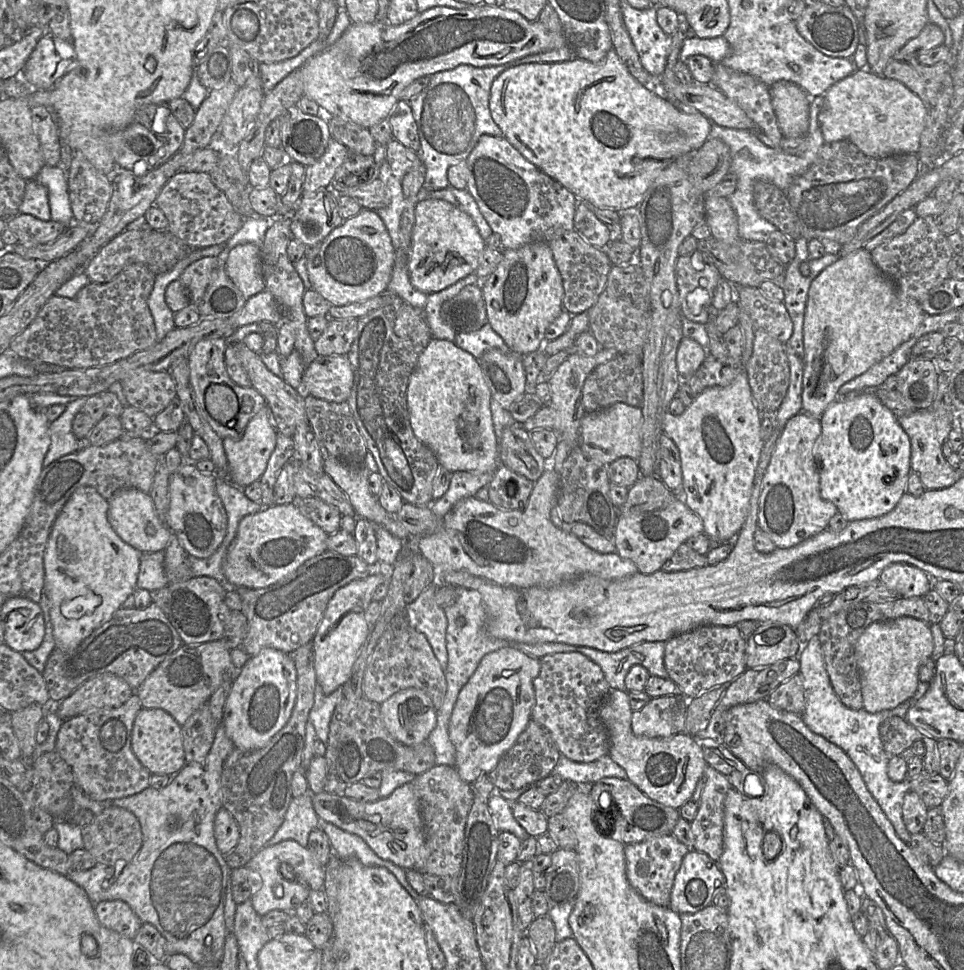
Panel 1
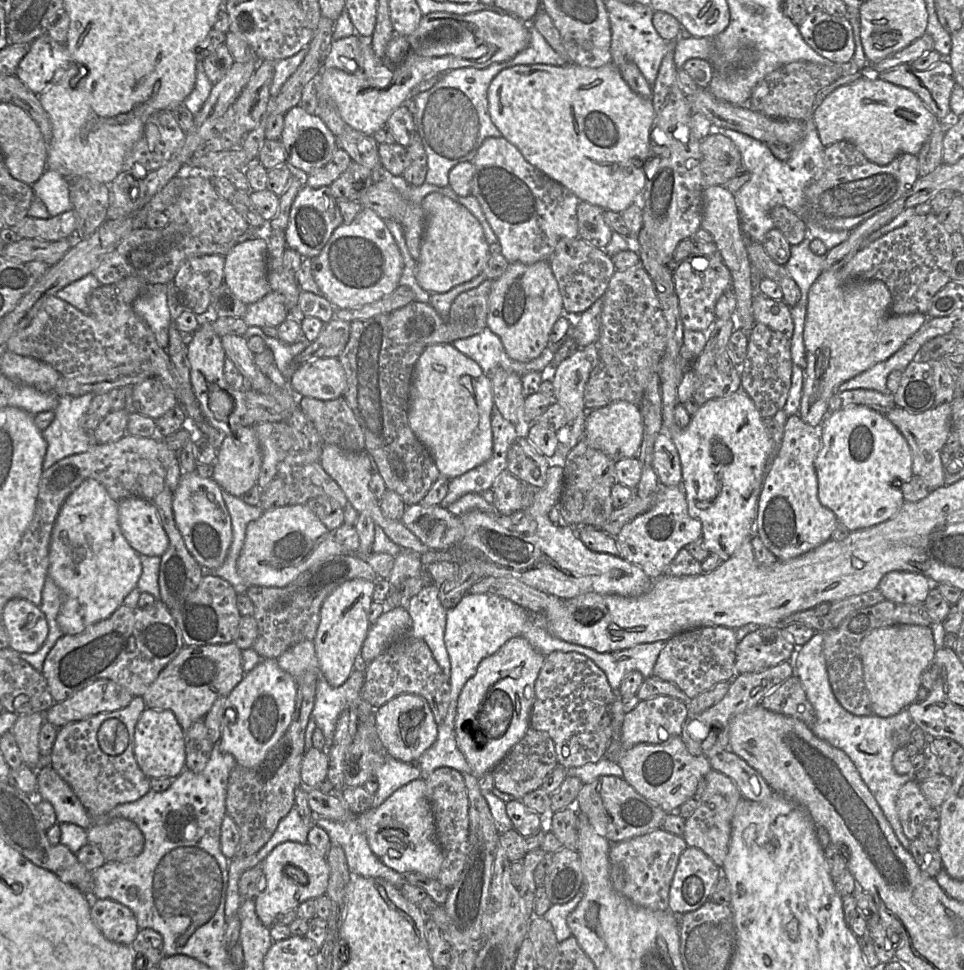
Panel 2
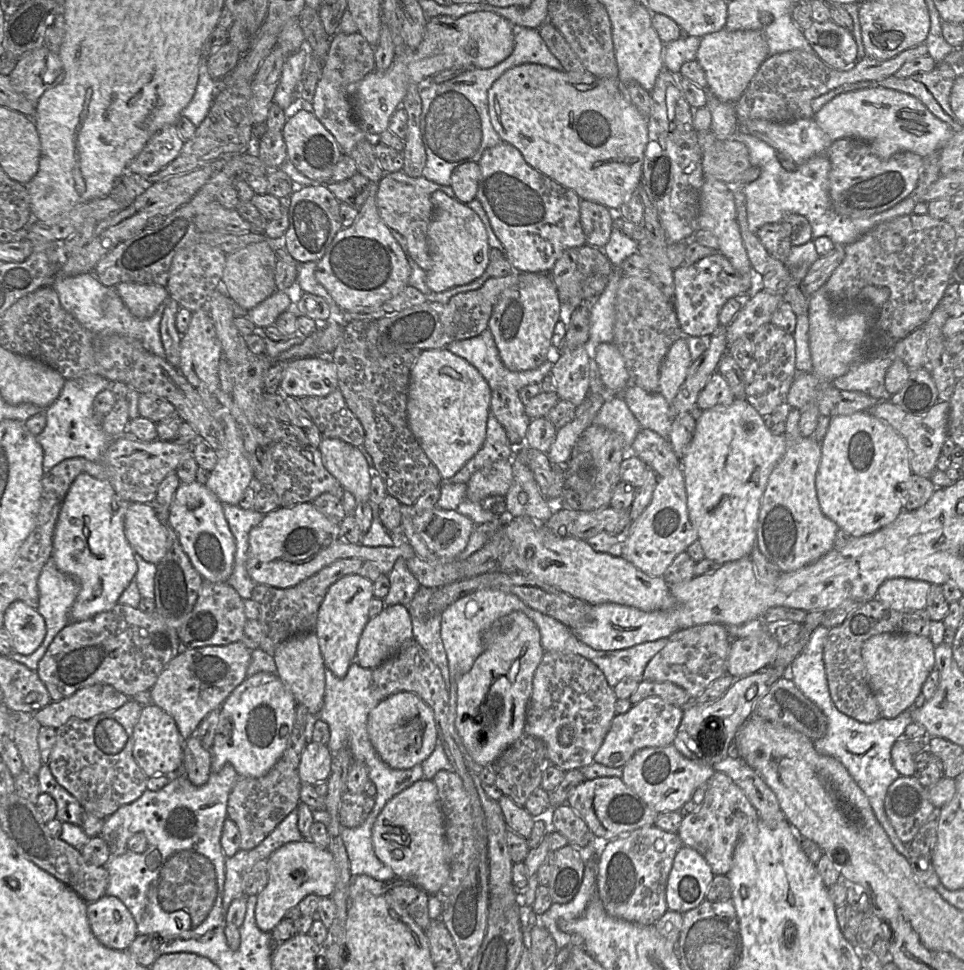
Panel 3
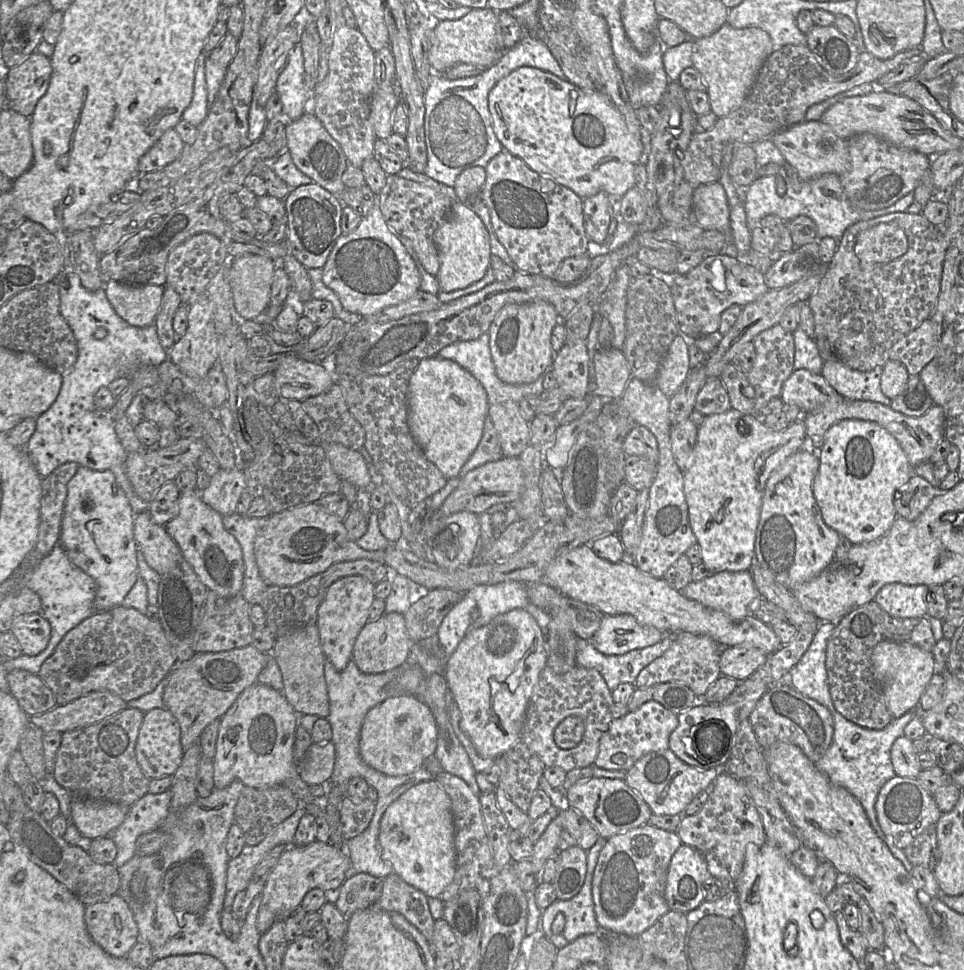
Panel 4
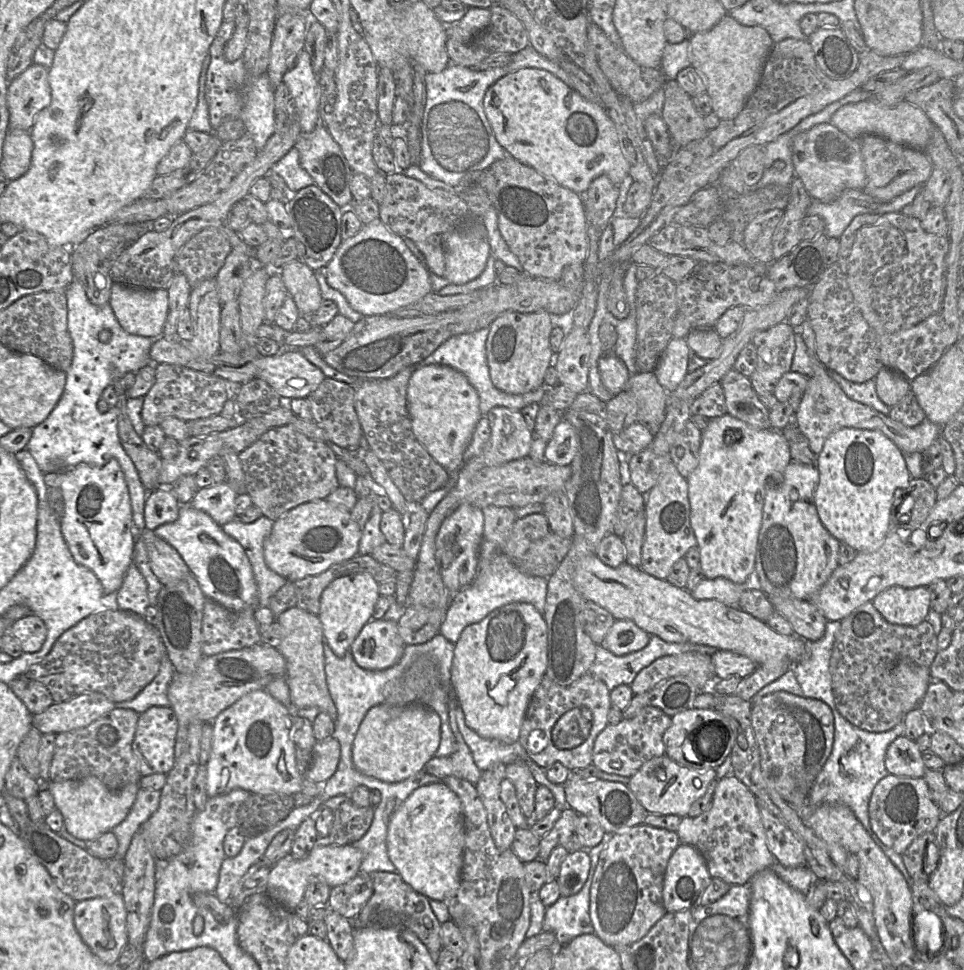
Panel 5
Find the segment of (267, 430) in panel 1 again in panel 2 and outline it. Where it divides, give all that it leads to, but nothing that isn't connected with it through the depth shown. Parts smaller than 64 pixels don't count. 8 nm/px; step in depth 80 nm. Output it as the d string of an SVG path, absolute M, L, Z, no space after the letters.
M252 426L224 435L213 463L212 479L223 491L240 497L257 483L261 450Z

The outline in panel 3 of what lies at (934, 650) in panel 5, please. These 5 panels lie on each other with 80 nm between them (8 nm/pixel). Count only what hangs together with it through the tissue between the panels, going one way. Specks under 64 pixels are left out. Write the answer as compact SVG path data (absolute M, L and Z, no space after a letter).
M872 599L848 614L842 624L829 629L824 642L823 661L831 699L843 714L862 723L873 723L881 718L878 703L866 681L862 646L872 636L882 633L930 636L930 617L926 609L911 612L896 611L878 599Z

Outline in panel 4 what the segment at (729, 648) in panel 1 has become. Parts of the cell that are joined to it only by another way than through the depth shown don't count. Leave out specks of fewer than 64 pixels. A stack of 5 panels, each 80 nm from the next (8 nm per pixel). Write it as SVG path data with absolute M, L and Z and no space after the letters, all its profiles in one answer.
M678 632L672 636L670 648L640 671L634 686L648 688L659 683L680 681L687 685L698 698L702 698L708 688L721 676L719 660L723 647L706 635Z

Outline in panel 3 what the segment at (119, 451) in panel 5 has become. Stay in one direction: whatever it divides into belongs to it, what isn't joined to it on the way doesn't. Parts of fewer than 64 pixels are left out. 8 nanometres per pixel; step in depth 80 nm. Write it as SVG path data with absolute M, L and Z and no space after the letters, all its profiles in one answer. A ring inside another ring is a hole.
M94 271L70 277L55 274L52 287L56 290L63 309L85 329L98 335L119 334L134 338L140 341L147 351L161 358L166 357L160 334L160 322L166 305L165 301L150 318L139 319L130 313L115 287L106 287L101 284ZM85 374L72 379L66 379L58 398L51 406L45 409L46 425L42 432L36 436L37 441L43 448L42 465L44 473L50 471L55 465L68 458L83 457L90 461L98 461L101 458L112 439L116 437L110 437L102 428L101 420L97 420L94 417L96 412L93 408L93 401L100 391L107 388L111 389L113 382L120 381L110 381L97 374Z

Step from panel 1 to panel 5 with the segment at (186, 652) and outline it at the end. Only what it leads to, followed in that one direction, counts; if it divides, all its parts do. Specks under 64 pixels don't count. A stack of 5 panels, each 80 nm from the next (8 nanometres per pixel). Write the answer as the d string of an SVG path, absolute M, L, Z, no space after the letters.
M262 643L251 647L204 656L197 669L189 674L175 675L168 687L169 706L178 720L178 730L174 747L175 760L183 752L188 729L194 722L211 723L222 711L233 705L242 696L265 689L276 677L285 677L286 661L274 647Z

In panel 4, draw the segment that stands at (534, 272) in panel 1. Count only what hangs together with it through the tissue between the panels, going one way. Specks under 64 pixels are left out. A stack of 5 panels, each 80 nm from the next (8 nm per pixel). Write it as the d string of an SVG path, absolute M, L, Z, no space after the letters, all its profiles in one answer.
M543 300L504 306L496 314L488 331L497 377L507 384L529 384L550 370L553 357L551 337L557 323L558 313L555 307Z

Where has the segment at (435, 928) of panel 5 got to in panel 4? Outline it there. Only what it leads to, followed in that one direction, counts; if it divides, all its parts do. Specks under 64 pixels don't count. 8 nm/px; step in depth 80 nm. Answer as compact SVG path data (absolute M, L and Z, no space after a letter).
M393 873L383 879L381 895L374 904L403 915L431 944L435 920L428 906L428 897L422 891Z

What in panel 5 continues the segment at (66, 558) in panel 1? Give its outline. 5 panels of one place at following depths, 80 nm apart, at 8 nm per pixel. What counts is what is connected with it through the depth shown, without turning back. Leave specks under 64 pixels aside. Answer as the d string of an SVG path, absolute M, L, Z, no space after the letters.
M116 459L103 466L81 462L65 471L46 473L44 480L49 489L56 489L62 496L61 531L74 560L92 571L99 579L105 593L117 593L125 573L133 563L136 529L132 520L132 508L124 474Z

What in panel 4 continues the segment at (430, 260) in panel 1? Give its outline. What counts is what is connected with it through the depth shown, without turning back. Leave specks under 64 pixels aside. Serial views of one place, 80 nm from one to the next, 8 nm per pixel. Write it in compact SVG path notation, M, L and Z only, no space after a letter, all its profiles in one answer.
M459 200L441 221L433 236L438 250L440 269L436 274L439 292L463 289L482 279L490 265L491 247L488 231L479 216Z

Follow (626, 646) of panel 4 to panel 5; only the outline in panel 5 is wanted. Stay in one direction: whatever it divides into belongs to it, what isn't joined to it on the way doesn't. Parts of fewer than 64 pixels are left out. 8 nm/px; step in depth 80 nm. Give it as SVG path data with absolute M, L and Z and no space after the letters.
M617 619L608 630L600 646L616 656L623 656L643 649L650 635L631 620Z

